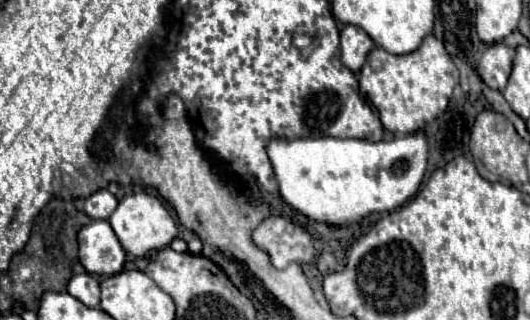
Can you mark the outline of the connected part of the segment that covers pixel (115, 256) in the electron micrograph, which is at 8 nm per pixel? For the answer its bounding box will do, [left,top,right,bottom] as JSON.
[79,220,125,276]

